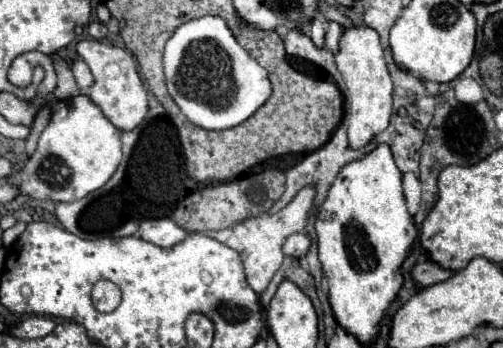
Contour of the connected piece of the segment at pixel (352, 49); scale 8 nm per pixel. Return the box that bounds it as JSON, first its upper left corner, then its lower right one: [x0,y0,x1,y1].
[335,25,393,149]

